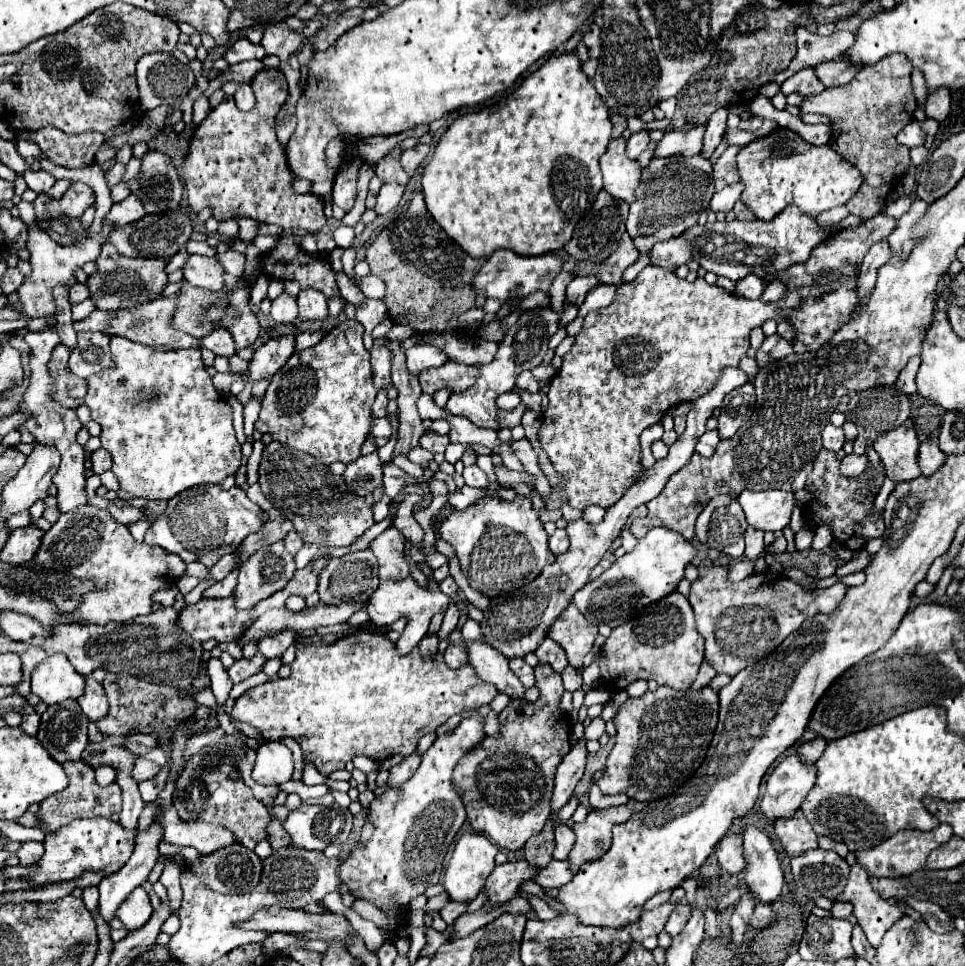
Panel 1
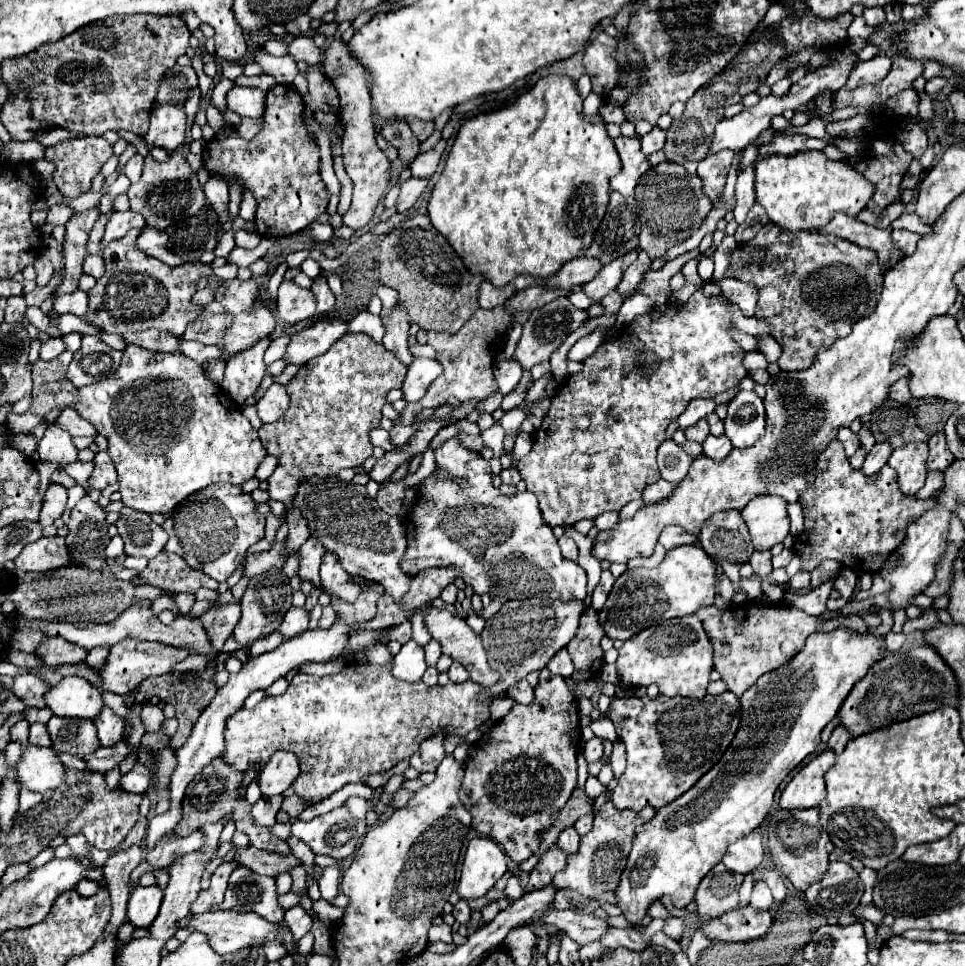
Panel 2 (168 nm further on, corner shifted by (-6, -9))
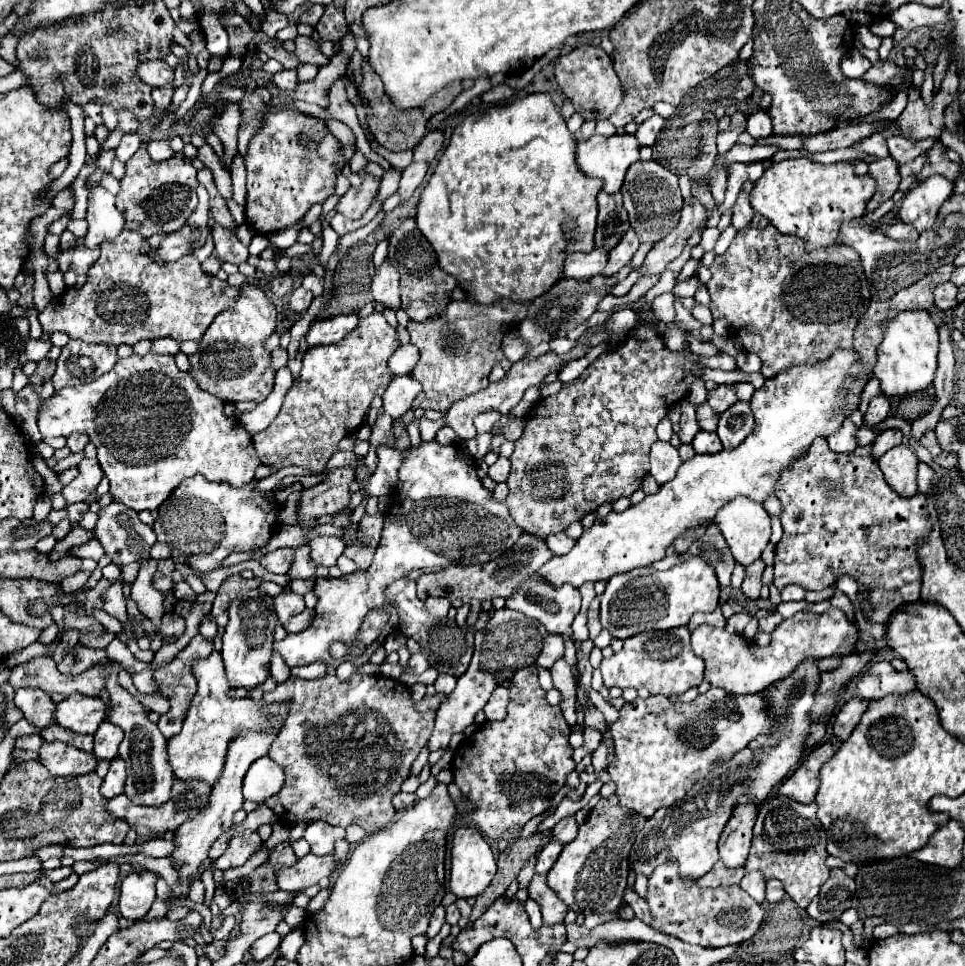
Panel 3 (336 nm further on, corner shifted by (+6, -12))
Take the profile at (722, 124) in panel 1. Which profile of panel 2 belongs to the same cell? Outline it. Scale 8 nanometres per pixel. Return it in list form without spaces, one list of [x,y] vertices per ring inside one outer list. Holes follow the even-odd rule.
[[[723,149],[699,162],[697,174],[703,180],[703,194],[711,200],[711,204],[715,204],[723,196],[725,178],[733,164],[733,156],[735,156],[733,150]]]

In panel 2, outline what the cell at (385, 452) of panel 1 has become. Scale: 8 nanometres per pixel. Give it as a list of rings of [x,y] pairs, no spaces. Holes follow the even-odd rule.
[[[497,306],[491,310],[477,308],[471,316],[471,320],[457,332],[457,334],[447,334],[447,332],[427,332],[427,342],[435,348],[437,356],[435,360],[443,366],[443,374],[433,380],[429,386],[427,394],[423,400],[415,403],[408,403],[404,408],[399,420],[394,425],[410,426],[416,421],[416,415],[423,408],[437,408],[437,404],[445,404],[447,398],[457,398],[459,402],[463,400],[483,400],[497,392],[497,382],[493,378],[493,348],[505,340],[507,326],[511,324],[513,316],[505,306]]]

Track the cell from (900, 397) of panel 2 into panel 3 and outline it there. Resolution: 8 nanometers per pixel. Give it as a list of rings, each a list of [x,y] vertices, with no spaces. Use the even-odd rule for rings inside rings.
[[[877,395],[871,399],[869,403],[869,409],[865,413],[865,423],[867,425],[877,425],[881,423],[887,415],[889,415],[889,409],[891,409],[891,403],[887,399],[887,395]]]

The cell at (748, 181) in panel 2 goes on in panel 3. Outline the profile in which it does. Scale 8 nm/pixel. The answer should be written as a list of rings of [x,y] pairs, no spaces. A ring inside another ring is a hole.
[[[745,181],[743,187],[741,187],[741,193],[739,193],[739,197],[737,197],[735,205],[733,205],[733,219],[731,219],[731,225],[733,225],[737,231],[743,229],[743,227],[747,227],[749,221],[753,219],[753,209],[751,209],[751,205],[749,205],[751,189],[753,189],[751,181]]]

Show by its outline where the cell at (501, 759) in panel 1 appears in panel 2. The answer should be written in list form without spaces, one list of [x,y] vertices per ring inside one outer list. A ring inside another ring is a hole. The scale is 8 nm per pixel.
[[[547,668],[539,674],[535,700],[529,706],[513,706],[509,714],[497,720],[477,742],[469,746],[465,762],[465,778],[459,790],[463,806],[473,816],[473,828],[487,838],[497,840],[507,856],[515,862],[527,860],[539,848],[539,834],[553,824],[571,792],[577,786],[577,752],[579,752],[579,708],[577,700],[565,684],[563,676],[551,674]]]

